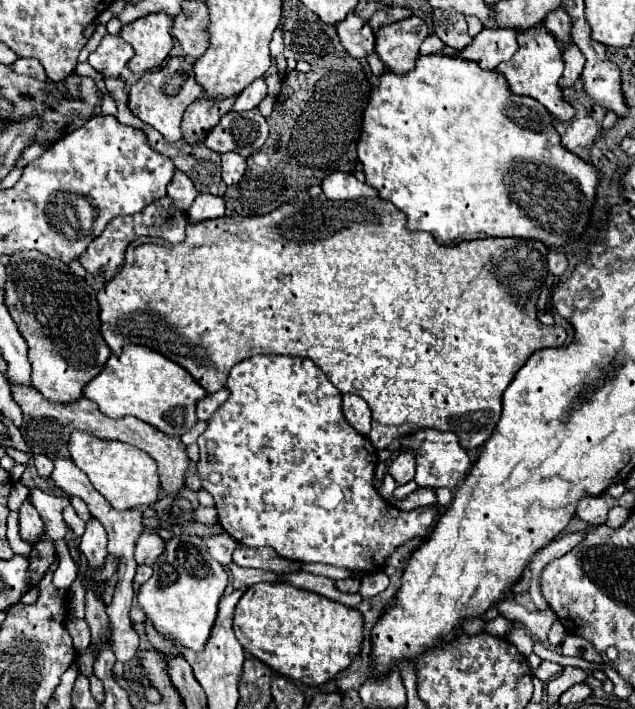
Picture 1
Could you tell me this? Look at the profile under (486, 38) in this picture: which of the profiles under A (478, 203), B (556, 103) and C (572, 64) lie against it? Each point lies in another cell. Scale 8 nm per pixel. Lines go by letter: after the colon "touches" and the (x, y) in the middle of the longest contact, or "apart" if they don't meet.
A: touches (477, 63)
B: touches (516, 49)
C: apart

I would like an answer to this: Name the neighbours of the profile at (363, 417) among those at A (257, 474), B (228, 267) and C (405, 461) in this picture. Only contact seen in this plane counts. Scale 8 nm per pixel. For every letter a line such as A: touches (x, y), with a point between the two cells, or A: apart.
A: touches (347, 422)
B: touches (368, 406)
C: apart

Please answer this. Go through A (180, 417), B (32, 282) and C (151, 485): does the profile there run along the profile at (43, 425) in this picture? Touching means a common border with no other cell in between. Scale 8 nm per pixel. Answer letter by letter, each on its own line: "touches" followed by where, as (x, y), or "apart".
A: touches (128, 415)
B: touches (52, 400)
C: touches (120, 442)

